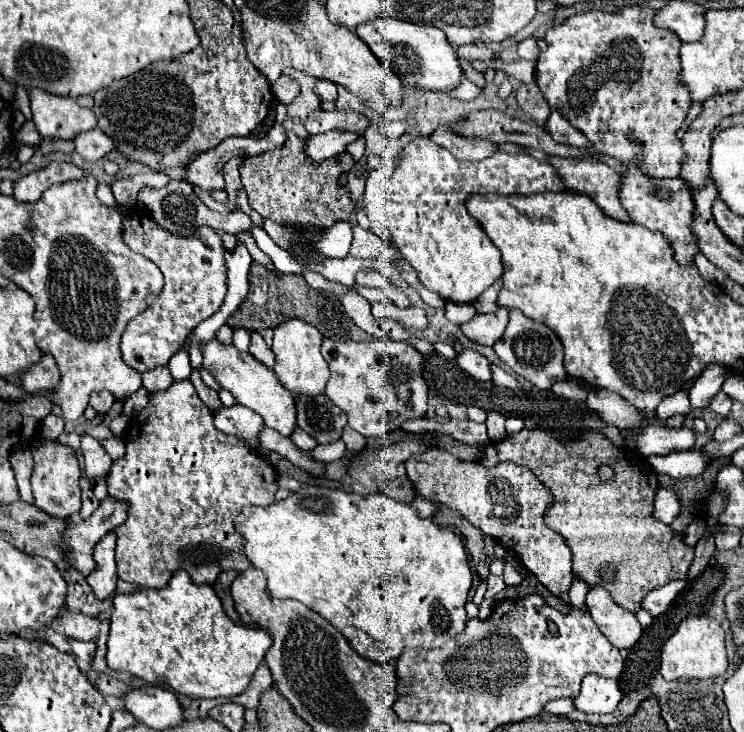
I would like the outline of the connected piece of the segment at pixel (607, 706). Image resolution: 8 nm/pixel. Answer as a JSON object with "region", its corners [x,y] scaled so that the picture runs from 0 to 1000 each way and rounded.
{"region":[[[789,922],[781,933],[781,947],[773,955],[773,966],[784,974],[821,974],[837,955],[832,928]]]}

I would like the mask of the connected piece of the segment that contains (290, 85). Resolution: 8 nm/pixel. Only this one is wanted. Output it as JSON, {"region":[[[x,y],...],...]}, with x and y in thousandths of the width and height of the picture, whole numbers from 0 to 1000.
{"region":[[[378,102],[364,119],[371,134],[397,134],[403,126],[401,113],[383,102]]]}

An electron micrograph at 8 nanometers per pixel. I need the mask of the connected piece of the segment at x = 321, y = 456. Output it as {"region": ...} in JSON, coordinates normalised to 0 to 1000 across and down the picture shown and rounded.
{"region":[[[457,600],[456,602],[437,608],[429,607],[423,613],[410,620],[425,630],[444,633],[460,627],[464,623],[465,616],[465,608],[461,601]]]}

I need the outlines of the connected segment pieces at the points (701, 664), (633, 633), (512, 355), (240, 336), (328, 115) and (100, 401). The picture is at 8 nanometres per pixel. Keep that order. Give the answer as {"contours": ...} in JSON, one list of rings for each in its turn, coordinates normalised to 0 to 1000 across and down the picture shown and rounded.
{"contours":[[[[942,840],[942,843],[923,843],[915,848],[910,862],[897,873],[891,892],[888,892],[888,922],[897,930],[905,928],[953,928],[966,925],[977,917],[977,887],[974,887],[974,865],[969,859],[969,851],[958,843]]],[[[805,799],[794,802],[786,818],[786,827],[797,848],[808,859],[808,865],[813,865],[813,870],[829,887],[848,887],[862,870],[864,859],[853,846],[853,840],[832,829],[810,802]]],[[[687,422],[684,444],[676,460],[663,471],[663,477],[668,488],[679,493],[695,512],[714,520],[724,531],[741,531],[746,520],[762,518],[762,507],[757,499],[757,471],[751,466],[751,458],[743,455],[735,444],[706,433],[698,422]]],[[[319,449],[313,455],[313,471],[321,480],[335,480],[335,466],[337,466],[337,452],[332,452],[332,449]]],[[[426,149],[413,160],[410,173],[415,176],[415,184],[440,179],[477,179],[485,184],[493,176],[493,168],[493,160],[477,152]]],[[[138,534],[138,537],[125,537],[125,540],[122,540],[122,551],[120,551],[120,553],[122,553],[130,564],[144,564],[144,561],[149,559],[152,548],[155,548],[155,545],[152,545],[152,540]]]]}

